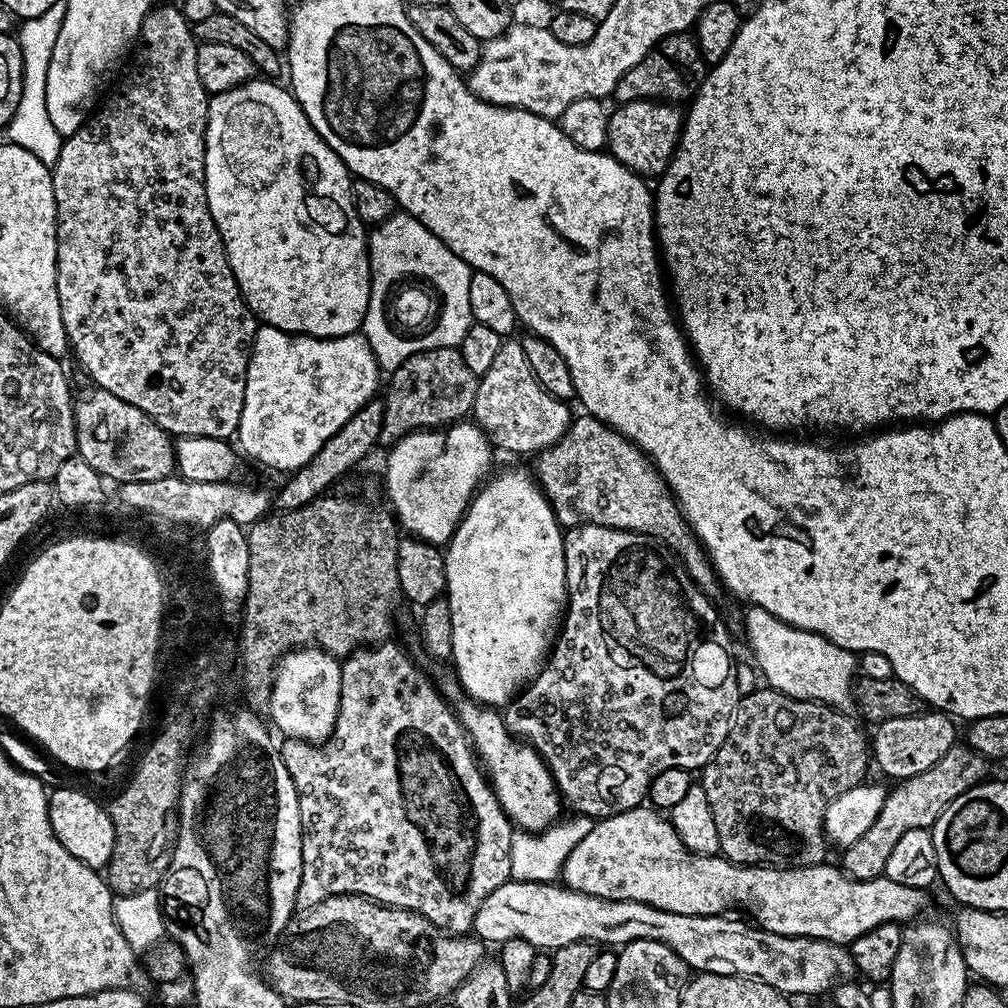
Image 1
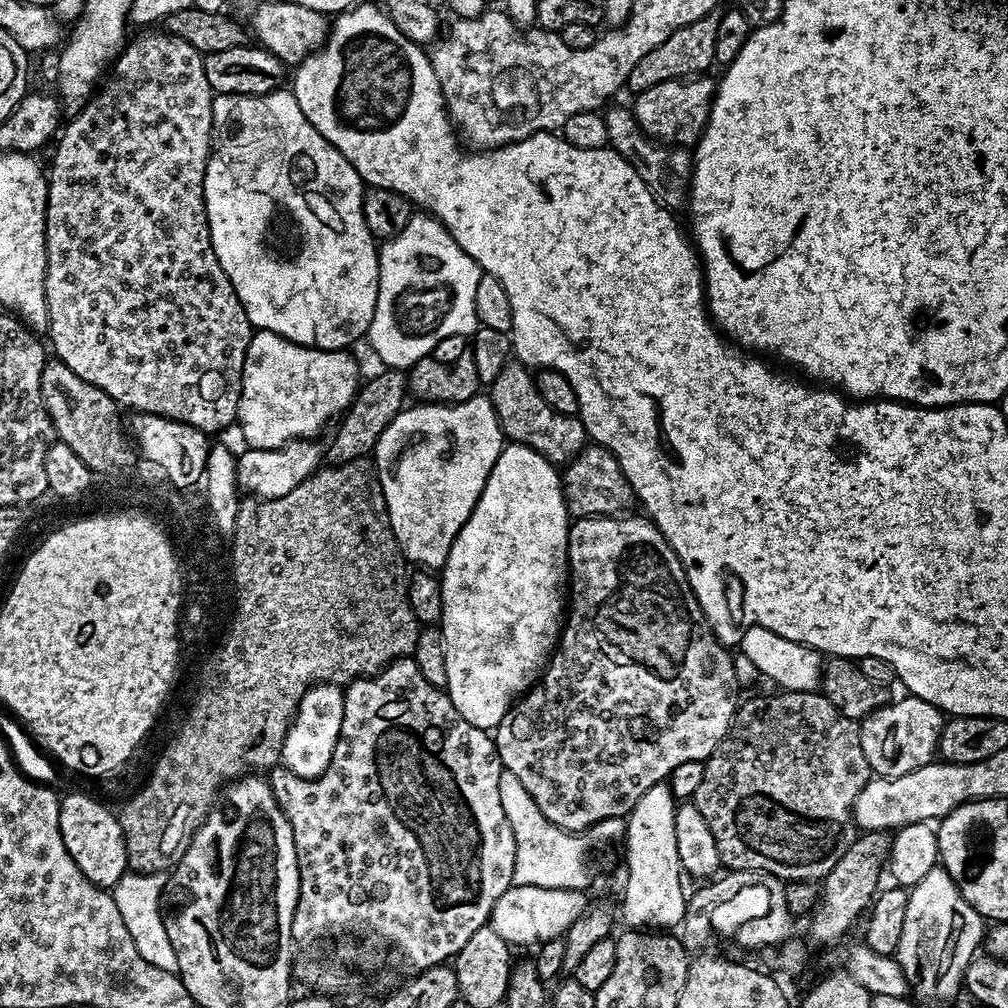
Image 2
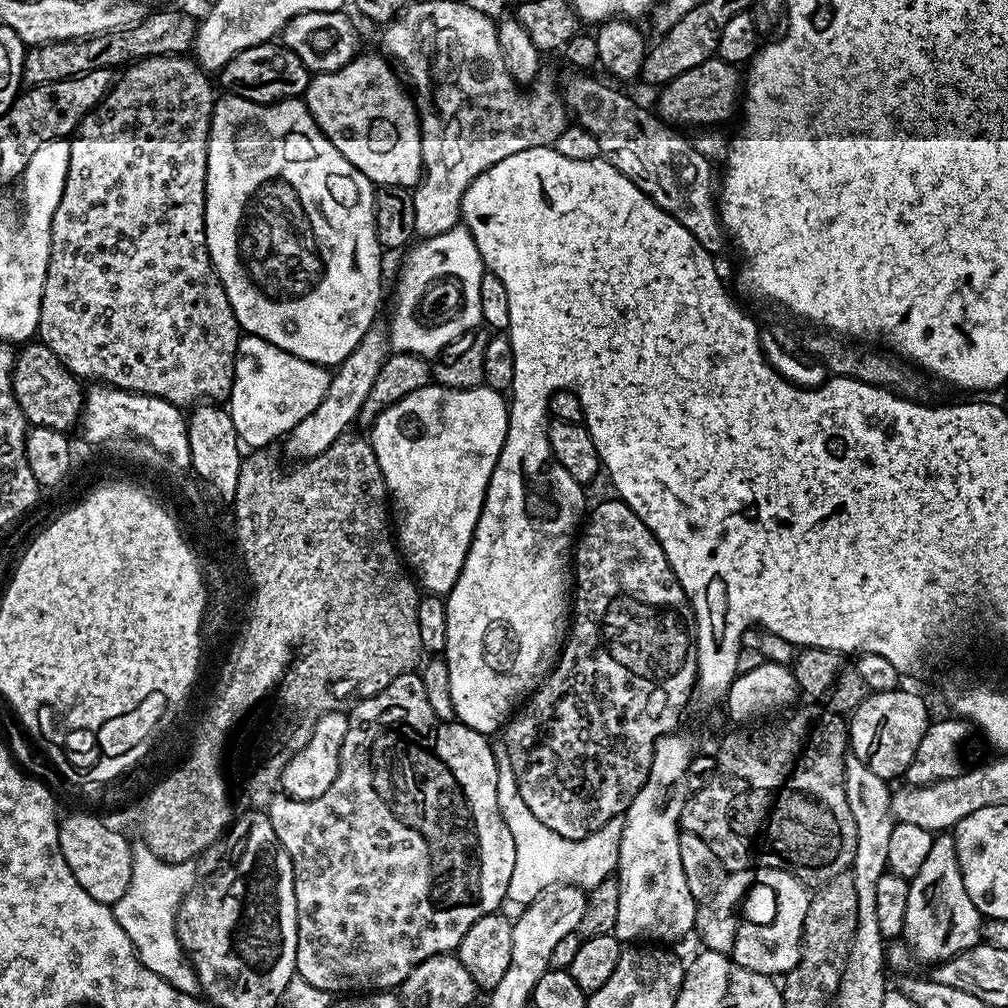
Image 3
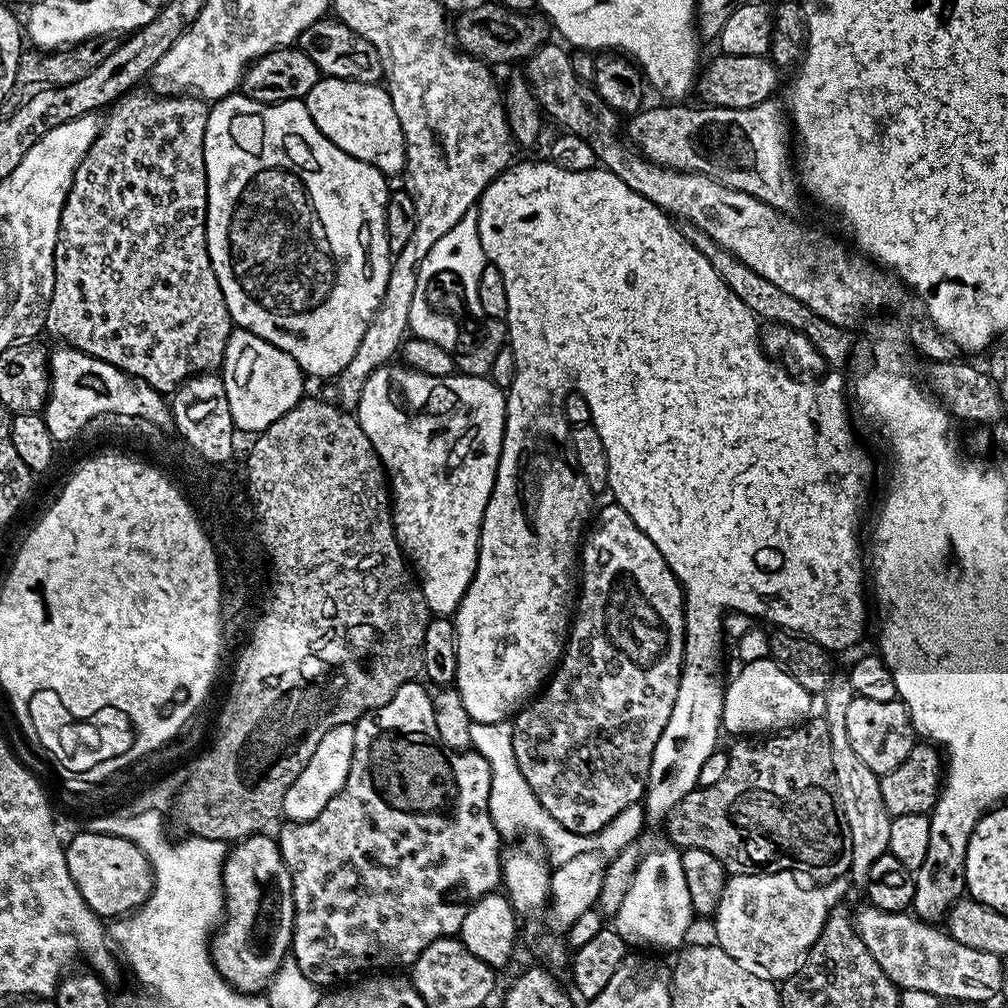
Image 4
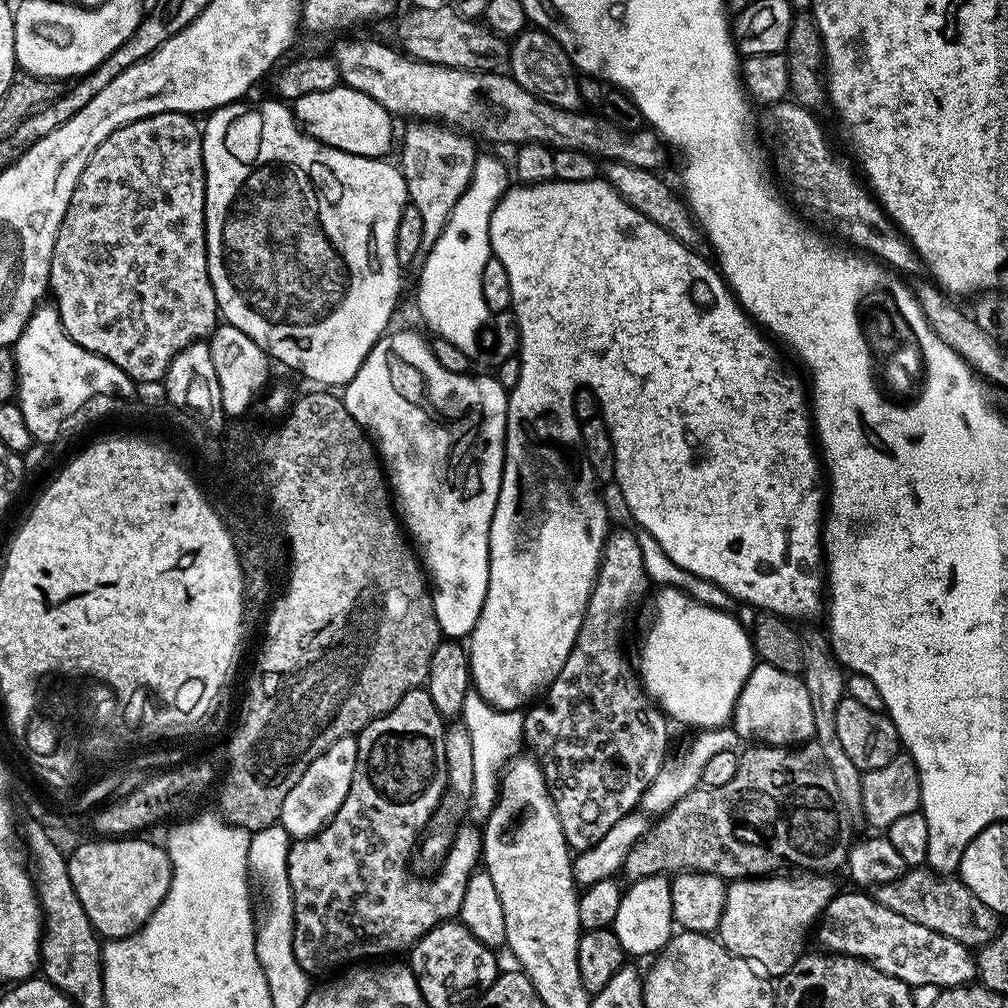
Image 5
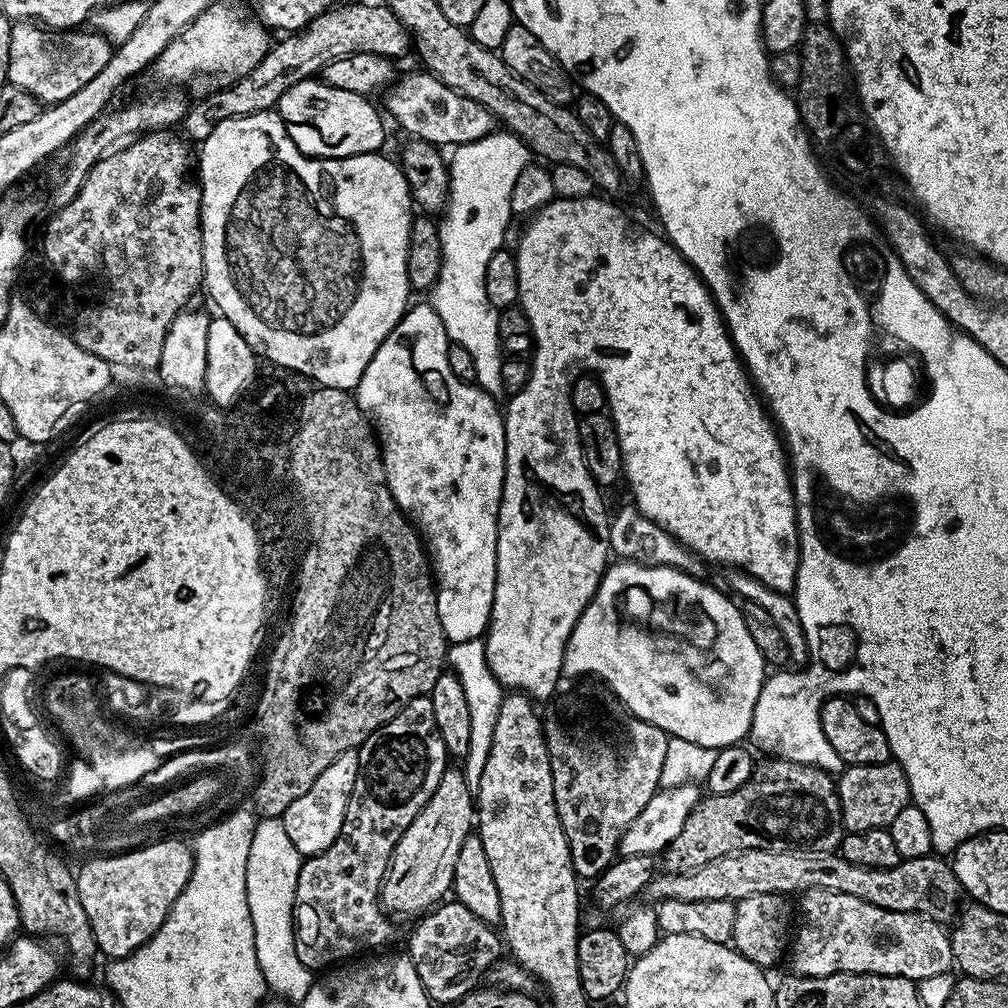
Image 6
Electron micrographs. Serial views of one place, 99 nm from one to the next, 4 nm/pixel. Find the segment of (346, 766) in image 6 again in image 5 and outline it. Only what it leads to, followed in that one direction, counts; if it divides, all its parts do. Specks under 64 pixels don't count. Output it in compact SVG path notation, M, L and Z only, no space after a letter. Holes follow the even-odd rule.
M356 736L338 738L334 746L330 746L314 762L310 762L310 770L302 774L298 786L286 794L286 802L282 802L282 814L278 821L288 835L304 840L308 836L315 836L321 832L331 820L333 814L346 802L346 794L352 785L354 778L354 766L356 765Z

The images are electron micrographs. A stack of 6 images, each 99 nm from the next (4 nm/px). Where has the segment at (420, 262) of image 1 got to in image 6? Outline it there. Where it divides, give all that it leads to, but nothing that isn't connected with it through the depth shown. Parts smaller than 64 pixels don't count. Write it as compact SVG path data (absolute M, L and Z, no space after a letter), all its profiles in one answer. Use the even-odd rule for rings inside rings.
M497 130L478 142L461 144L453 152L456 153L450 156L448 207L439 221L442 270L438 274L438 282L430 289L430 303L438 314L449 341L470 352L474 366L477 367L475 383L487 395L499 397L502 393L502 362L505 357L498 338L498 310L492 305L490 298L486 298L486 266L493 254L505 247L504 235L508 232L508 223L513 223L514 220L510 210L510 190L514 190L518 174L530 163L530 149L519 136L514 136L507 130Z

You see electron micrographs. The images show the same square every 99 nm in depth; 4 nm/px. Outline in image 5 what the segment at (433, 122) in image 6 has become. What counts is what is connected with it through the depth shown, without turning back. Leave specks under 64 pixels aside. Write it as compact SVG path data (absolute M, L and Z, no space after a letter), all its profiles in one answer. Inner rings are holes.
M344 40L336 49L331 49L330 55L347 87L374 98L374 102L382 105L393 117L412 116L408 118L435 122L477 141L489 140L492 144L544 144L553 150L582 150L604 162L617 160L630 166L642 166L642 170L651 172L660 170L664 159L670 155L661 136L647 126L626 132L603 115L587 116L584 110L556 108L518 86L511 75L499 76L496 70L428 64L425 60L413 60L389 44L378 44L374 40Z

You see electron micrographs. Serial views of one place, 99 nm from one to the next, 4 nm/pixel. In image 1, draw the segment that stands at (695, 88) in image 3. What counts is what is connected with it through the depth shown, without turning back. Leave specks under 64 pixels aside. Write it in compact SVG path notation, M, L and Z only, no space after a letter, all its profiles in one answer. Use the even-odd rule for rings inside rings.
M639 100L613 107L608 113L608 143L606 151L622 166L637 176L658 178L668 169L680 131L684 129L685 113L675 103L662 100Z

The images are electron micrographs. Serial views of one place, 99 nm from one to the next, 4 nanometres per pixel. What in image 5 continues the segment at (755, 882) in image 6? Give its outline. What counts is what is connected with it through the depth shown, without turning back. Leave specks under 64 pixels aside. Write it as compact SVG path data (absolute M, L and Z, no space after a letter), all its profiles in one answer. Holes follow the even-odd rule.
M924 866L909 867L902 878L878 886L874 890L874 899L877 904L886 906L886 910L894 910L894 914L902 914L902 918L910 918L910 922L926 926L926 930L954 938L954 942L965 944L969 950L983 948L996 937L1002 927L1001 917L990 910L982 898L975 896L963 880L945 878Z

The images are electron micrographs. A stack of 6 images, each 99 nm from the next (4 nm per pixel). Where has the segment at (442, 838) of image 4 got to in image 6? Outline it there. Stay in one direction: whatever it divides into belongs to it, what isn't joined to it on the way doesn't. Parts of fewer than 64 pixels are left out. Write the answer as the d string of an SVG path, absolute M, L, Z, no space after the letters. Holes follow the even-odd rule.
M431 695L409 700L399 714L390 718L390 722L374 730L374 734L366 738L358 751L360 777L354 782L342 830L329 848L322 850L317 856L307 857L301 863L298 874L296 902L292 905L298 962L313 970L324 970L329 966L351 961L369 950L383 949L380 947L391 938L392 924L387 920L389 917L380 903L380 885L384 883L384 875L388 873L388 864L392 861L392 851L396 849L397 842L410 822L414 822L422 806L426 806L444 769L450 764L450 757L434 722Z

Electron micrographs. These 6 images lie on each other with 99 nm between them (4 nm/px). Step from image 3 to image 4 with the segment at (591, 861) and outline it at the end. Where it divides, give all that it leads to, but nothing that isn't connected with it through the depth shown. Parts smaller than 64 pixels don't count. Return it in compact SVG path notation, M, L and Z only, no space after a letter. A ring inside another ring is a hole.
M507 720L502 722L490 722L489 724L472 724L470 726L470 738L472 739L472 748L479 752L486 762L490 762L492 767L492 777L490 778L490 818L494 826L501 834L508 832L529 832L532 836L537 836L544 843L543 851L547 859L553 865L562 862L570 862L570 858L578 858L578 854L587 852L599 852L605 858L617 856L626 846L637 843L641 838L640 831L646 825L643 803L637 802L626 806L622 814L618 814L602 830L598 830L589 836L574 834L566 830L538 802L534 790L522 778L522 770L518 770L518 758L514 758L514 738L512 737L512 724Z

